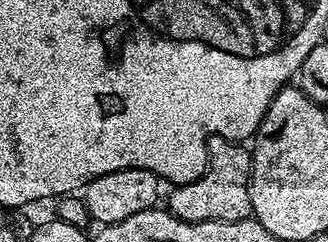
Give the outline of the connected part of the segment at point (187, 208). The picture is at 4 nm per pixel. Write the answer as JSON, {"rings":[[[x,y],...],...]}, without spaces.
{"rings":[[[219,136],[209,137],[208,168],[204,175],[185,186],[175,187],[166,203],[167,209],[184,222],[233,222],[253,217],[250,188],[252,187],[252,151]]]}

